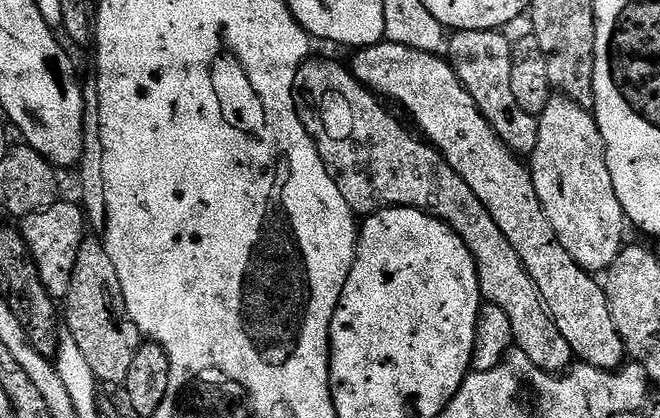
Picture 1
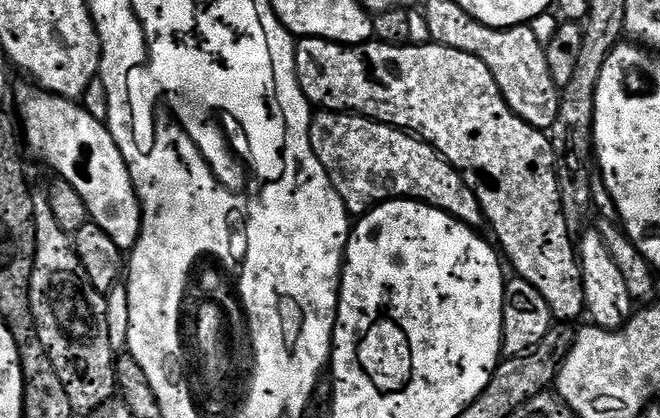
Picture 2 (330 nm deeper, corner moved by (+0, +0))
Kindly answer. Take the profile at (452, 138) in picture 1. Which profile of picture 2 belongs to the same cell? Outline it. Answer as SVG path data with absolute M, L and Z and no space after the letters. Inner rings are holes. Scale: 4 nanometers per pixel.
M300 38L296 40L296 73L302 94L306 94L309 104L317 109L365 116L367 120L401 128L441 152L460 171L466 186L474 190L503 259L510 268L512 263L516 271L513 273L519 279L530 282L530 286L546 298L553 321L576 322L579 316L585 315L584 275L573 233L566 226L566 214L562 210L556 159L549 133L522 122L522 118L508 108L502 90L498 90L498 82L494 82L494 74L486 70L486 62L469 52L431 42L350 45L336 44L333 40Z

